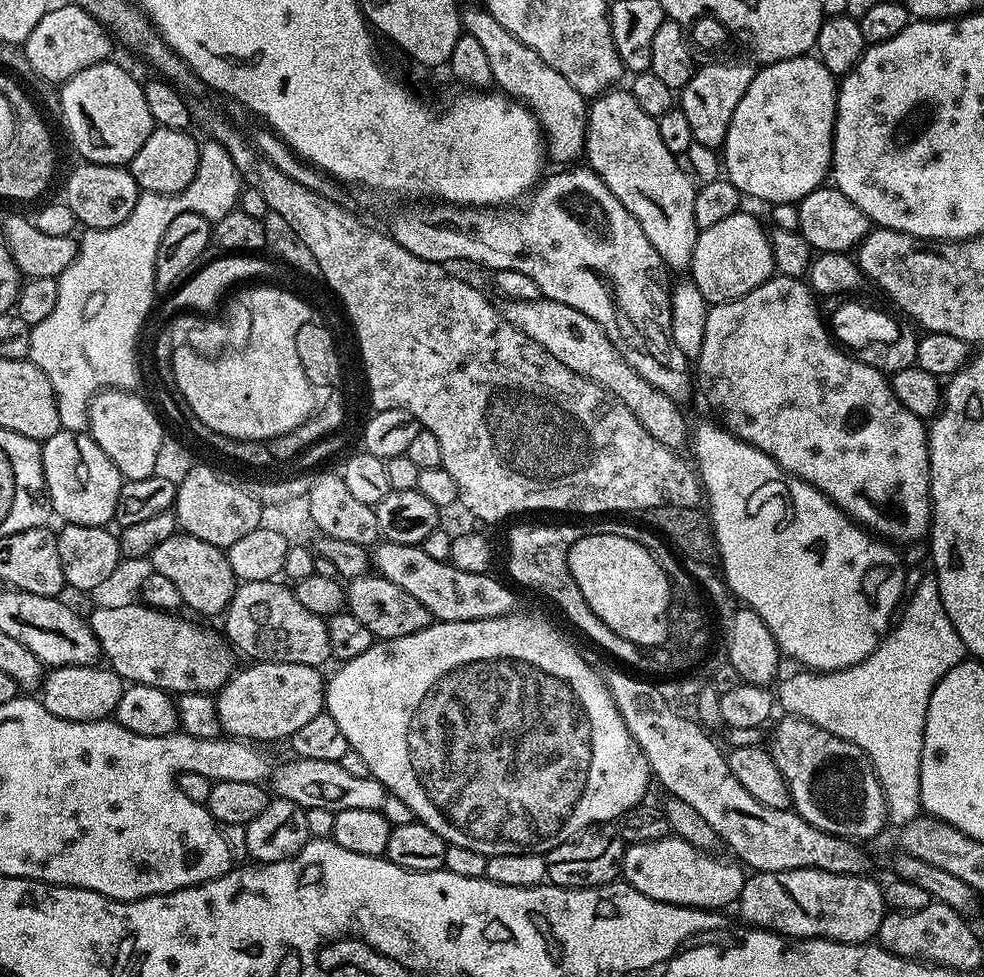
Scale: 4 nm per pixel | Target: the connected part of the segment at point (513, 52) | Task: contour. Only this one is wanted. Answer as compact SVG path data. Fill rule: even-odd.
M465 7L462 12L462 28L470 38L478 38L478 43L482 45L482 51L490 61L492 84L504 95L520 101L532 111L533 116L540 123L540 131L546 141L547 155L551 159L553 156L556 160L579 161L576 159L581 159L584 156L584 143L588 129L589 101L585 96L578 94L578 90L574 90L574 86L570 86L570 82L566 82L566 78L562 78L562 74L558 74L558 70L554 70L554 66L546 66L546 62L542 62L542 58L538 58L538 54L534 54L534 50L530 50L530 46L518 42L518 38L514 38L514 34L510 34L510 30L506 30L506 26L494 22L492 15L483 7Z

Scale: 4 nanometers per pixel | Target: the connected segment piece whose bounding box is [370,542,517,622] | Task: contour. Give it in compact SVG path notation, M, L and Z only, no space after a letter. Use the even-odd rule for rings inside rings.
M380 542L371 549L370 560L379 575L394 582L394 586L402 586L406 594L414 594L414 598L418 598L437 621L470 622L507 616L517 611L513 589L503 588L492 574L458 570L448 560L430 558L419 544Z

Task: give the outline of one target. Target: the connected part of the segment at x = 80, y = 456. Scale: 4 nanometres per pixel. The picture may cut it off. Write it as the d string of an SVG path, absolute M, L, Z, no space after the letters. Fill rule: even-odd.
M58 431L43 441L40 453L48 503L51 511L61 516L64 524L103 528L115 521L118 494L122 490L125 478L120 475L118 466L87 431Z

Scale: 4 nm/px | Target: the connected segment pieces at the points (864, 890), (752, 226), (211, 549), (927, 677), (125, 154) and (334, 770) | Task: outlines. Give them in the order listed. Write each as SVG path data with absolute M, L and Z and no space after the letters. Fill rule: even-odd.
M799 868L798 870L782 870L781 872L758 872L753 871L744 881L744 889L738 901L740 908L739 919L743 923L754 927L764 928L768 932L779 932L781 936L795 938L798 940L836 940L840 944L867 944L879 933L882 922L886 915L886 905L884 903L884 889L878 883L871 880L871 875L851 876L850 874L834 874L826 870L817 868Z
M747 210L730 214L730 218L725 218L724 221L717 222L716 225L709 228L699 229L690 265L690 279L693 284L698 286L698 290L702 290L702 298L706 298L709 305L724 304L728 300L742 298L746 294L750 294L750 290L771 280L773 275L774 258L769 233L766 228L764 232L763 226Z
M177 534L162 542L162 546L153 550L150 563L151 571L174 582L175 588L182 593L185 609L193 608L204 616L219 617L228 609L230 598L236 593L238 581L228 561L227 551L193 536Z
M928 574L913 592L911 589L894 627L865 660L837 672L821 674L811 670L796 670L800 672L792 672L779 681L780 689L775 689L774 696L779 707L780 704L784 707L785 713L800 716L806 722L858 746L868 755L868 761L876 771L884 791L888 811L887 823L903 826L916 819L922 812L920 807L922 746L926 710L930 706L934 686L938 686L941 678L951 668L961 664L965 658L964 643L962 638L958 638L954 622L950 622L950 614L946 614L946 606L942 606L942 594L938 590L935 575Z
M105 62L95 64L78 74L74 78L65 80L60 88L59 115L64 116L64 124L68 127L68 136L76 147L81 161L89 164L115 164L117 166L131 165L134 154L142 150L142 142L150 138L154 121L150 114L150 106L146 106L144 84L136 81L120 64Z
M292 758L289 764L282 765L273 774L270 788L279 799L294 802L299 808L317 808L334 813L342 810L381 810L386 797L386 789L372 775L357 778L342 770L340 764L299 758Z

